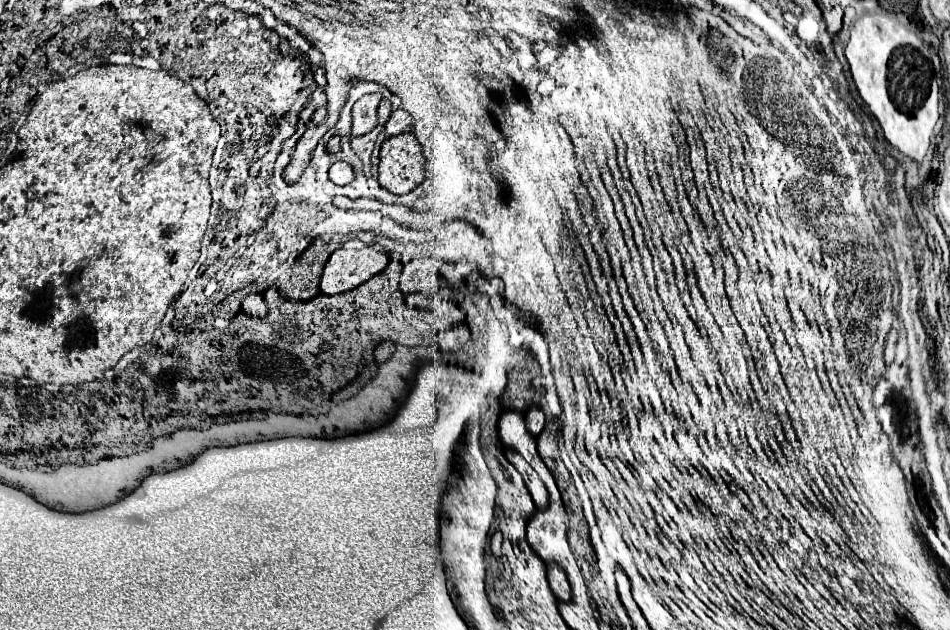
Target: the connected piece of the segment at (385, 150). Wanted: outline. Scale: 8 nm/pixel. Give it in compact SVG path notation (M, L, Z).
M413 132L387 138L381 146L379 184L393 194L407 194L423 182L423 164L421 144Z

